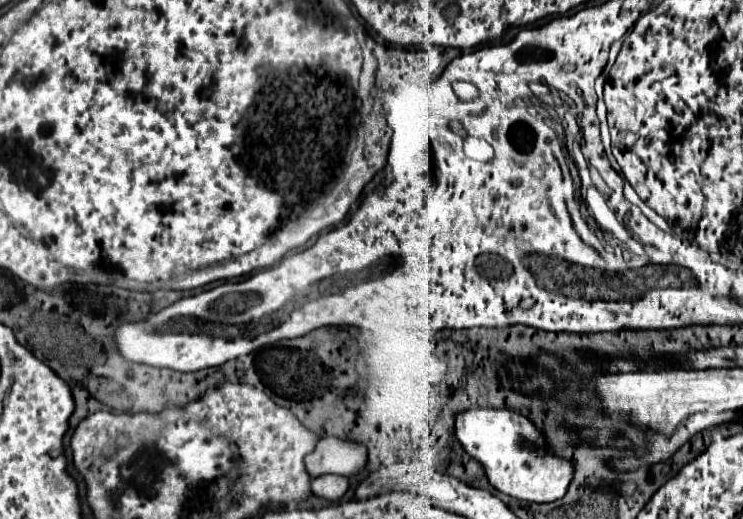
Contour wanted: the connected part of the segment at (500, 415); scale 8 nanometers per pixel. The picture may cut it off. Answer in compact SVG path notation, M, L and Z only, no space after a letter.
M466 410L462 414L456 416L456 438L460 440L460 444L464 446L464 450L468 452L468 456L472 456L474 460L478 460L484 468L484 474L488 478L488 482L502 494L508 494L512 498L524 500L524 502L554 502L560 500L566 494L566 488L572 480L572 464L560 458L554 458L550 454L542 454L538 450L538 446L542 444L542 434L538 432L538 428L522 414L518 412L510 412L510 410Z

